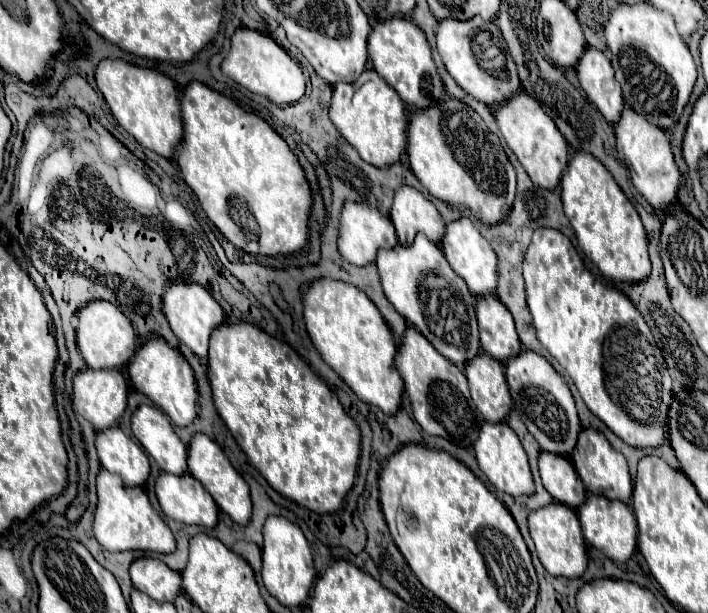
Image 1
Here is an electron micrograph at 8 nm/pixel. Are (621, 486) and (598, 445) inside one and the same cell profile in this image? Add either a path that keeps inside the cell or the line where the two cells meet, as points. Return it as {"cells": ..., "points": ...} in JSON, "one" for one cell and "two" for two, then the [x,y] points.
{"cells":"one","points":[[621,480],[610,462]]}

